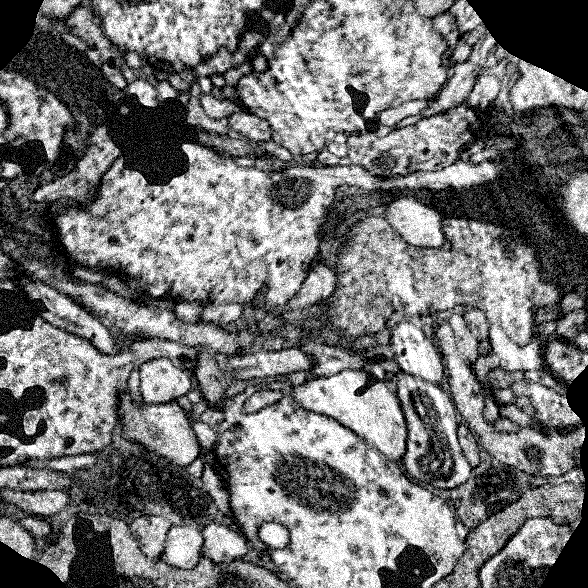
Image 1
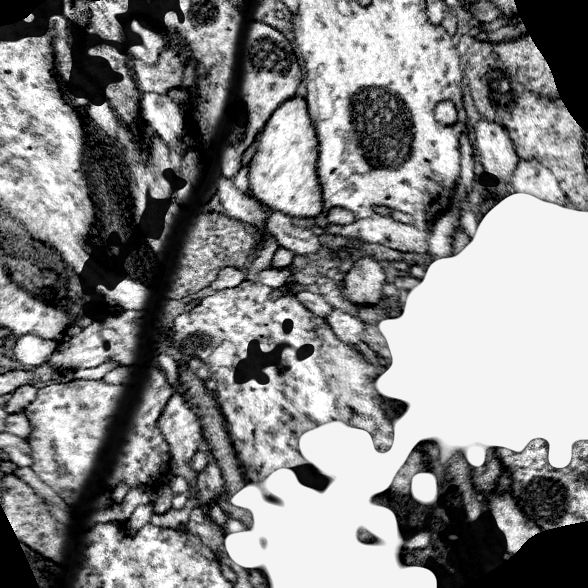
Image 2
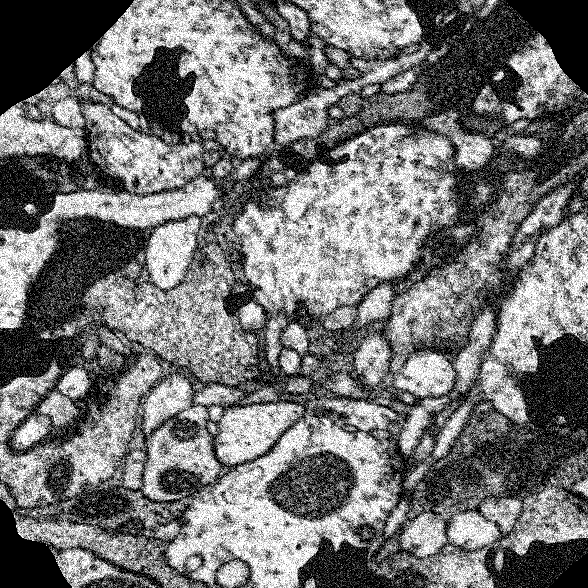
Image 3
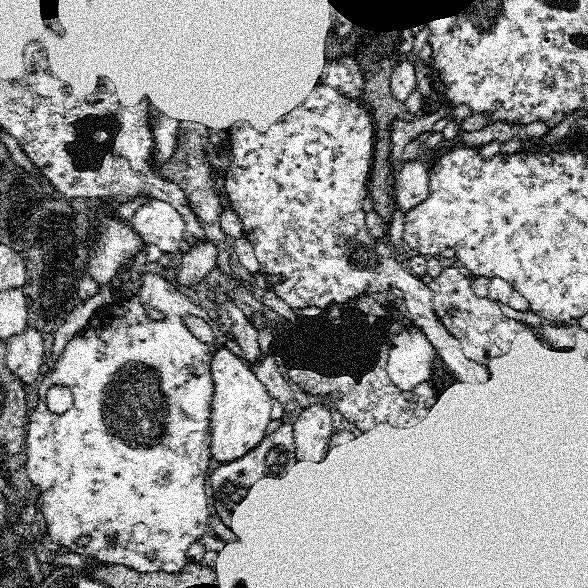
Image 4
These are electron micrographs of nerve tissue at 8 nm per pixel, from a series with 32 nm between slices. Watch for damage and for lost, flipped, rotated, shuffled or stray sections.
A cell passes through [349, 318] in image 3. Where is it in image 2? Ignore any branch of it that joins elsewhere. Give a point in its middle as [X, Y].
[315, 303]

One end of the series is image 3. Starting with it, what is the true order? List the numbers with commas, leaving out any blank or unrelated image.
3, 2, 4, 1

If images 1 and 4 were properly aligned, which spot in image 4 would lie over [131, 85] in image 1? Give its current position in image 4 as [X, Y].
[404, 63]

